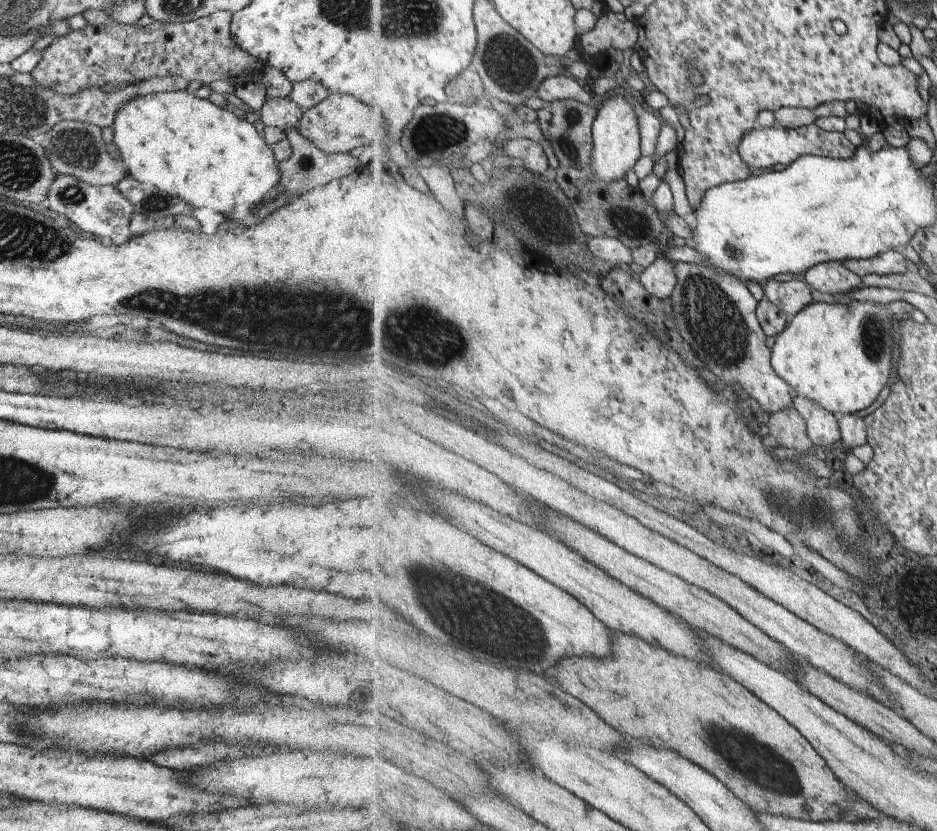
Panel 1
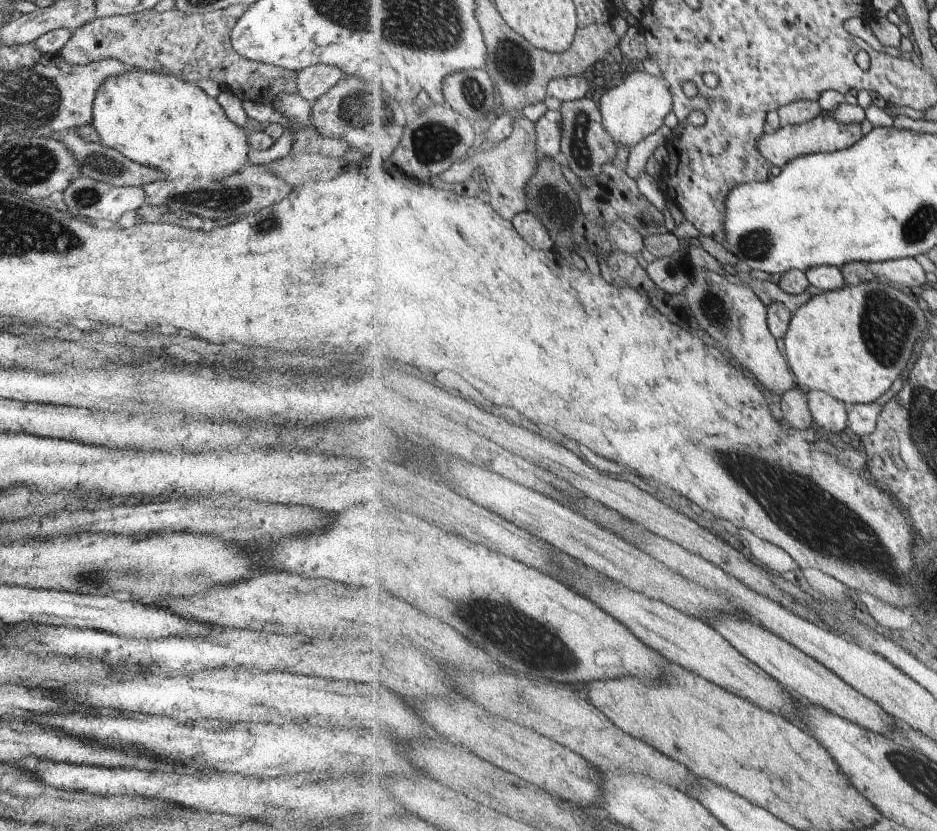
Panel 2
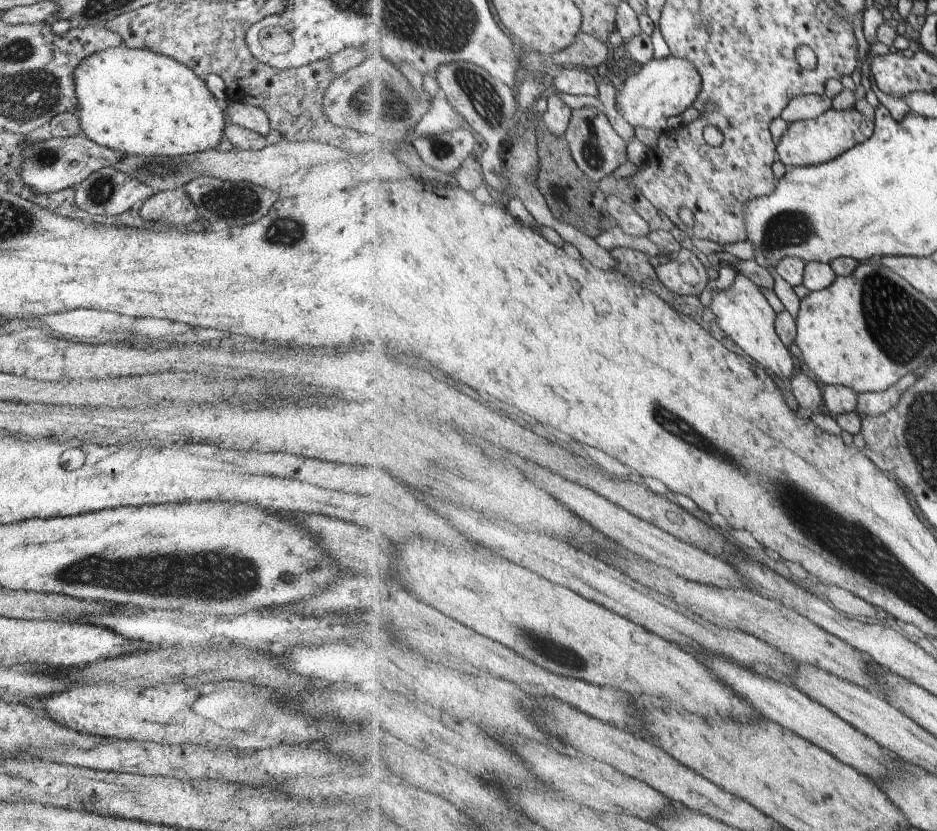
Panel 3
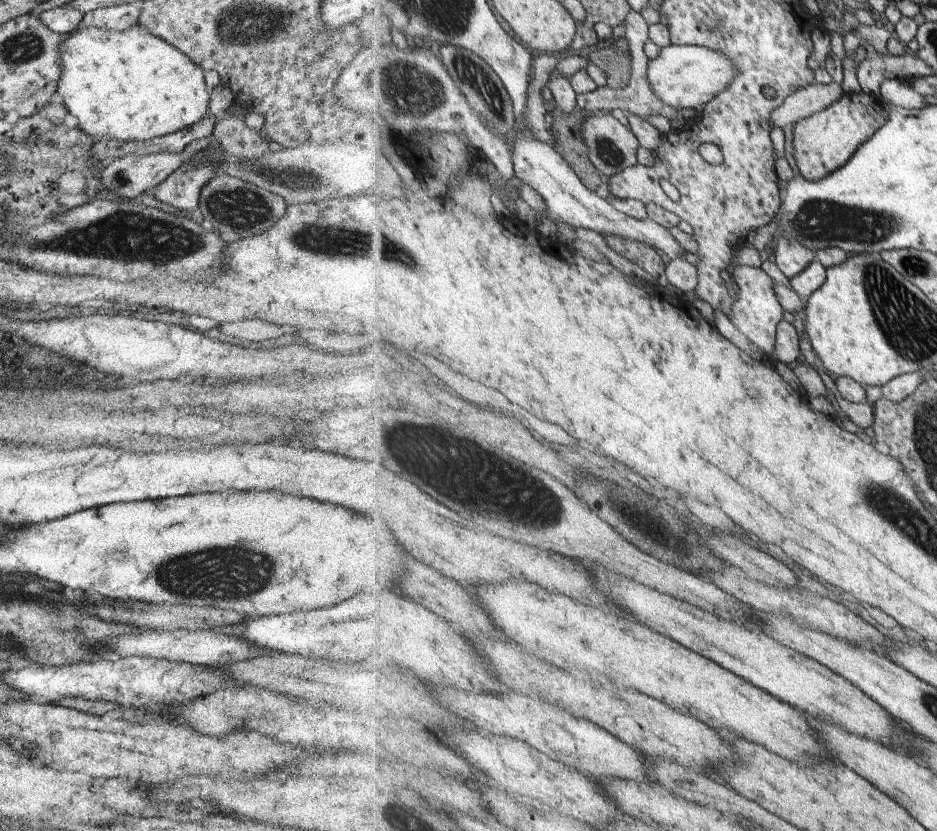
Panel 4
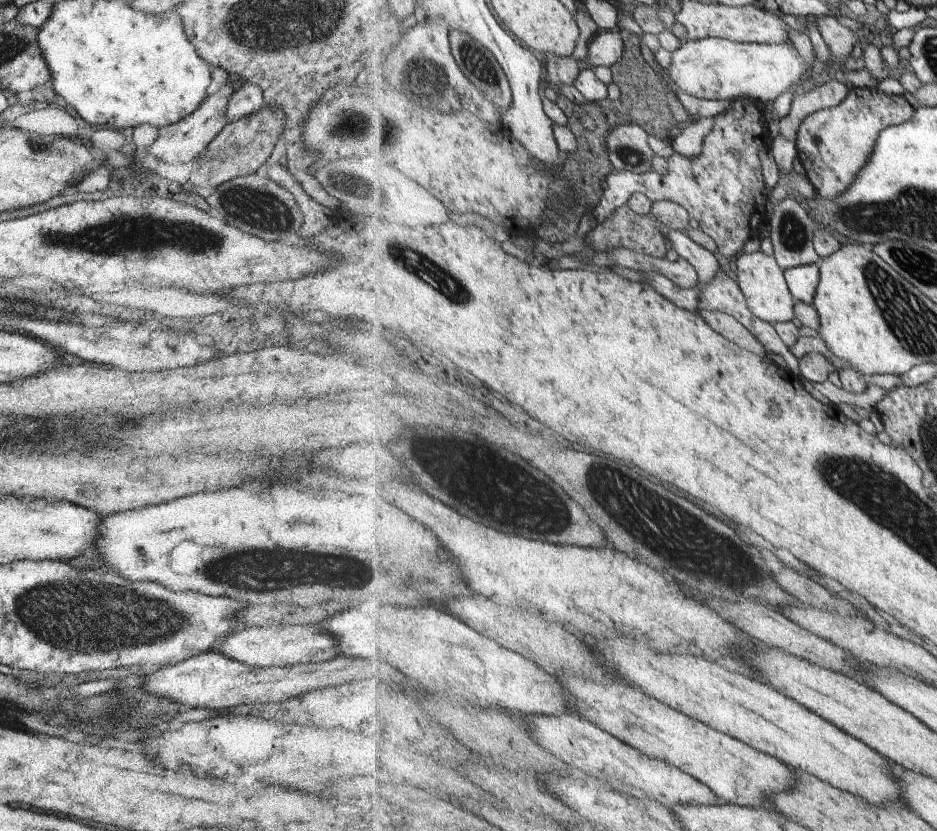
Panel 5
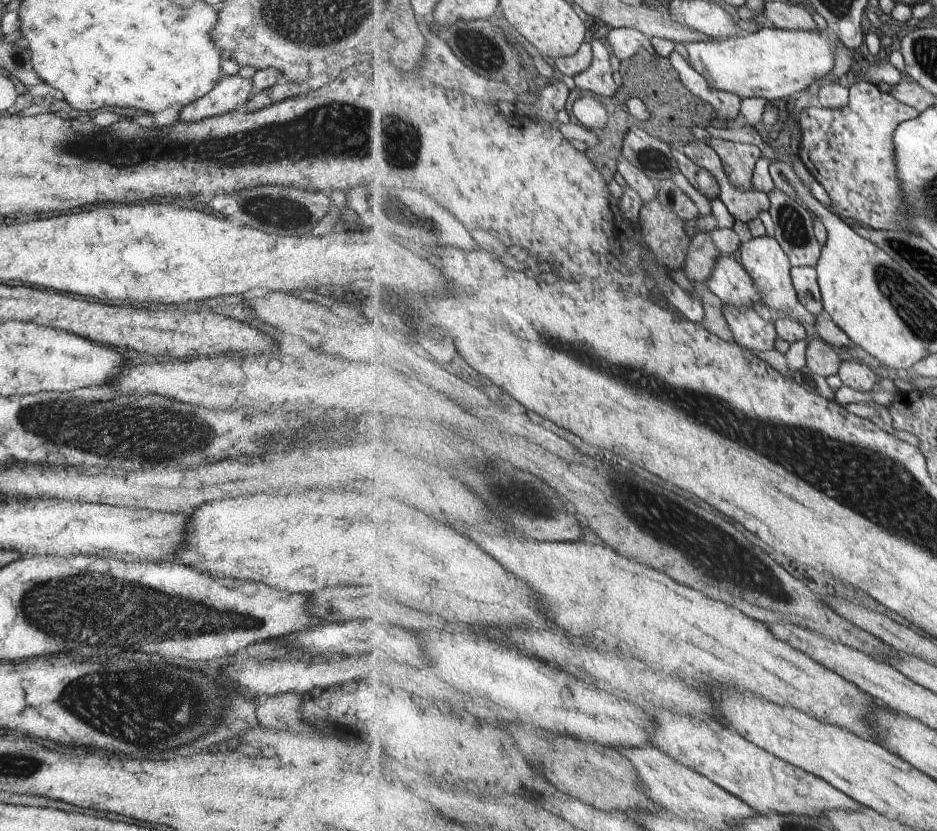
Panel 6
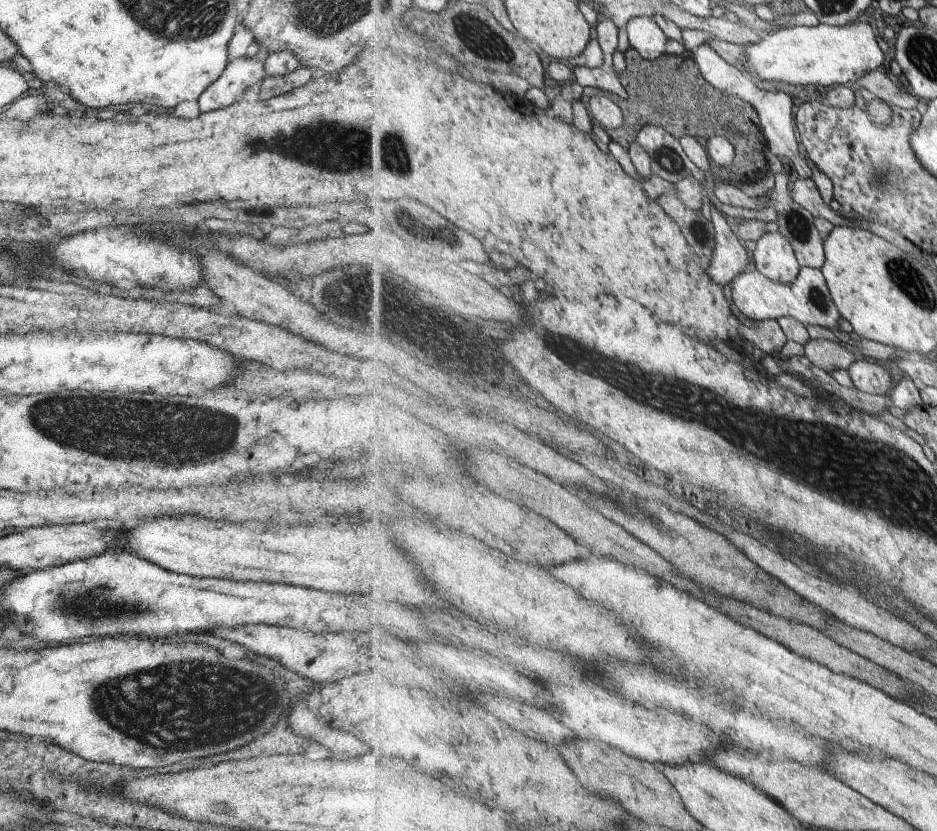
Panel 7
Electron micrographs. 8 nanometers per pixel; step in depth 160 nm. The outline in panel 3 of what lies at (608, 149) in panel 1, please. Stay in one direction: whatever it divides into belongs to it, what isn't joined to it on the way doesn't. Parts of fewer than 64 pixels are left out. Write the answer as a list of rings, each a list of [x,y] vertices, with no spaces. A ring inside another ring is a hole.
[[[670,54],[664,59],[652,58],[639,72],[629,75],[622,89],[617,92],[616,101],[621,116],[631,126],[643,126],[657,134],[666,134],[669,132],[669,118],[675,118],[693,106],[701,91],[702,74],[697,65],[687,57],[679,58]]]

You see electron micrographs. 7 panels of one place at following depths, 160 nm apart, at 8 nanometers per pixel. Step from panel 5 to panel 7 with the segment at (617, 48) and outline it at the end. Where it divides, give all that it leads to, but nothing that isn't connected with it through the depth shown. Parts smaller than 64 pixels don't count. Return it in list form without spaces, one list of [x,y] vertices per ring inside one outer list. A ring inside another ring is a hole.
[[[633,18],[626,30],[630,46],[642,58],[655,61],[667,53],[667,40],[670,39],[653,18]]]

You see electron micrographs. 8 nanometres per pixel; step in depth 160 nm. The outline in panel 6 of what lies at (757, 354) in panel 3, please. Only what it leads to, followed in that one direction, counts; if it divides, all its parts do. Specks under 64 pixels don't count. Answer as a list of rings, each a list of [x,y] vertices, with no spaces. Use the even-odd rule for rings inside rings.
[[[753,237],[749,242],[743,243],[740,249],[741,264],[750,272],[756,284],[757,301],[769,308],[785,312],[792,319],[797,319],[808,328],[815,324],[815,315],[799,302],[794,279],[792,278],[792,265],[788,252],[781,246],[776,237]]]

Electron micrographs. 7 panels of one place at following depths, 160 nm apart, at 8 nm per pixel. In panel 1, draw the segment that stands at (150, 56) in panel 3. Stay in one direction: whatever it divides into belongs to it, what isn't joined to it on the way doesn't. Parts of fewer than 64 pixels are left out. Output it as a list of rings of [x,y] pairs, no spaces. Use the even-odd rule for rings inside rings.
[[[186,88],[142,94],[133,100],[129,99],[112,118],[107,137],[117,146],[120,160],[129,177],[176,196],[192,210],[195,206],[199,208],[205,204],[207,208],[219,210],[227,216],[231,208],[259,200],[279,180],[273,153],[263,138],[259,137],[251,119],[237,118],[210,100],[195,97]]]

